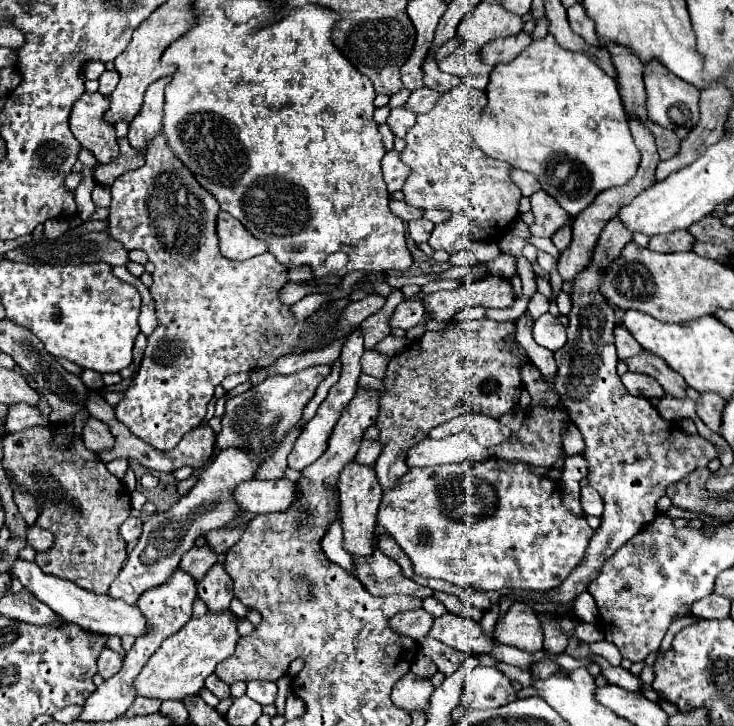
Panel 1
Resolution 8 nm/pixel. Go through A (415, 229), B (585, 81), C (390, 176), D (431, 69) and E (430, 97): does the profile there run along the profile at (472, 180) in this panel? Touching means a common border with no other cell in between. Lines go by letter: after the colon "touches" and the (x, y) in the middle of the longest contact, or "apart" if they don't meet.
A: touches (431, 232)
B: touches (481, 149)
C: touches (410, 169)
D: touches (451, 89)
E: touches (433, 106)

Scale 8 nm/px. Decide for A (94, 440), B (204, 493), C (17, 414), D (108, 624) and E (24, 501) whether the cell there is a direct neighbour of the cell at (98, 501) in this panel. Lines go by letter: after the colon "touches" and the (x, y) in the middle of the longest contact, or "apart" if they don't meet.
A: touches (86, 447)
B: touches (118, 573)
C: touches (28, 427)
D: touches (68, 579)
E: touches (32, 497)

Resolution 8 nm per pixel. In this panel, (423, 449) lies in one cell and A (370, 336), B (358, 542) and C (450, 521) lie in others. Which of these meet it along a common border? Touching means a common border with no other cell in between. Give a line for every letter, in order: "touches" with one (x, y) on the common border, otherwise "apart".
A: apart
B: apart
C: touches (448, 463)

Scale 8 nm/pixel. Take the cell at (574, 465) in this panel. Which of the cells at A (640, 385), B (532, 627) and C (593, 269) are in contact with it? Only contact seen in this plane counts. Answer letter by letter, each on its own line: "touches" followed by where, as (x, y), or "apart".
A: apart
B: apart
C: touches (586, 463)

